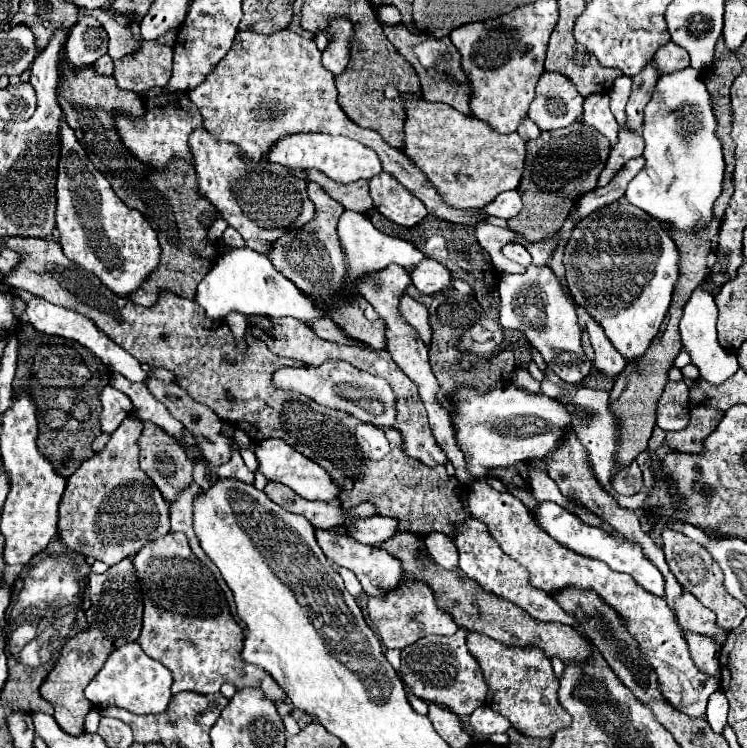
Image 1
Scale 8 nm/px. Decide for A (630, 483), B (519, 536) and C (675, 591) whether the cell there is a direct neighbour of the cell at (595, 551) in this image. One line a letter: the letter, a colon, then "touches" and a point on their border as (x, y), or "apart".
A: apart
B: touches (592, 558)
C: touches (649, 561)

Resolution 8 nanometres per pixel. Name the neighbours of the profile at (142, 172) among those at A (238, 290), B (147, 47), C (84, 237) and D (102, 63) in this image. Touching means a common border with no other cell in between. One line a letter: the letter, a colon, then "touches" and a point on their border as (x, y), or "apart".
A: touches (204, 276)
B: touches (124, 88)
C: touches (120, 200)
D: touches (100, 74)

